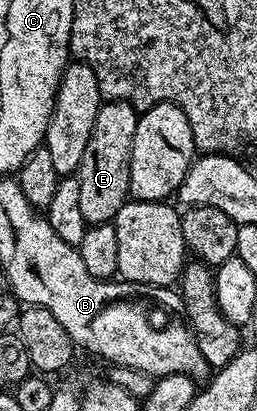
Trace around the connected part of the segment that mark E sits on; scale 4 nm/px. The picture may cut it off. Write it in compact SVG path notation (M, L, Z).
M106 100L96 114L96 122L92 122L92 134L76 173L80 182L80 211L88 226L111 223L120 206L131 199L130 159L139 115L139 109L126 100Z

